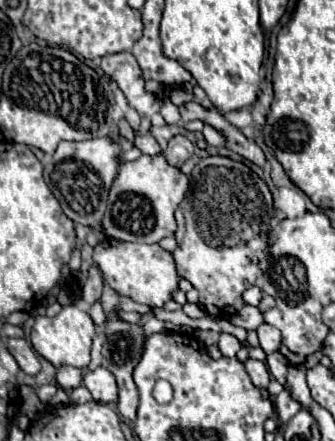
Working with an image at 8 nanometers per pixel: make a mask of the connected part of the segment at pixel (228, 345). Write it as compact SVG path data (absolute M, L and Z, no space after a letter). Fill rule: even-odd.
M221 333L217 345L219 345L219 351L221 351L225 357L235 357L235 353L237 353L239 347L241 347L241 343L239 343L233 335L229 335L229 333Z

